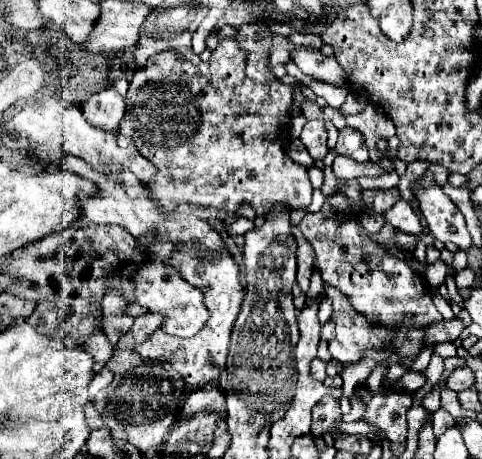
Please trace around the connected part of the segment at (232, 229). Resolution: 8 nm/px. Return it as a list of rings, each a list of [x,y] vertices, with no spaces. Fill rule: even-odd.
[[[236,219],[235,223],[227,226],[227,233],[230,236],[244,235],[248,230],[252,230],[254,227],[254,223],[249,223],[248,219]]]

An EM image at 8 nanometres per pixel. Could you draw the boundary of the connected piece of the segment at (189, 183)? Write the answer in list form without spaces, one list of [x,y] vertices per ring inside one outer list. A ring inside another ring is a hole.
[[[226,38],[219,42],[216,52],[212,52],[212,56],[208,62],[200,63],[198,66],[185,60],[174,51],[164,51],[162,54],[156,54],[152,58],[148,58],[146,66],[134,72],[134,78],[130,82],[130,90],[126,94],[126,114],[120,122],[120,130],[124,134],[132,134],[132,140],[138,148],[138,152],[148,158],[156,168],[158,168],[158,176],[152,178],[152,182],[148,182],[146,190],[152,194],[152,202],[156,202],[156,206],[160,206],[164,210],[164,214],[170,214],[176,210],[178,204],[198,204],[204,208],[222,208],[228,212],[238,212],[244,204],[250,204],[256,212],[256,216],[266,216],[268,212],[272,212],[272,206],[276,204],[288,204],[292,208],[306,208],[312,200],[312,184],[308,180],[308,172],[302,164],[296,164],[294,160],[290,160],[282,148],[282,142],[288,138],[288,126],[290,126],[290,102],[292,98],[288,98],[288,86],[282,80],[270,80],[270,82],[252,82],[246,74],[244,74],[244,52],[240,50],[238,42],[233,38]],[[223,47],[230,49],[228,54],[218,52]]]

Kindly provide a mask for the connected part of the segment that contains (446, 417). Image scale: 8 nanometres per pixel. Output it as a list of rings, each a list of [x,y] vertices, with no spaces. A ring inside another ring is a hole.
[[[436,410],[434,412],[434,434],[436,436],[440,436],[440,434],[444,434],[444,430],[448,430],[452,424],[454,424],[456,420],[446,412],[446,410]]]

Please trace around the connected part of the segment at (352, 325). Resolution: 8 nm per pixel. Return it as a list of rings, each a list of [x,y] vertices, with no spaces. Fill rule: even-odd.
[[[322,284],[326,298],[332,300],[332,322],[336,322],[336,336],[328,342],[328,350],[338,362],[358,362],[360,352],[366,348],[382,350],[388,348],[390,328],[382,328],[378,324],[370,324],[366,318],[358,316],[348,304],[348,298],[340,294],[340,290]]]

